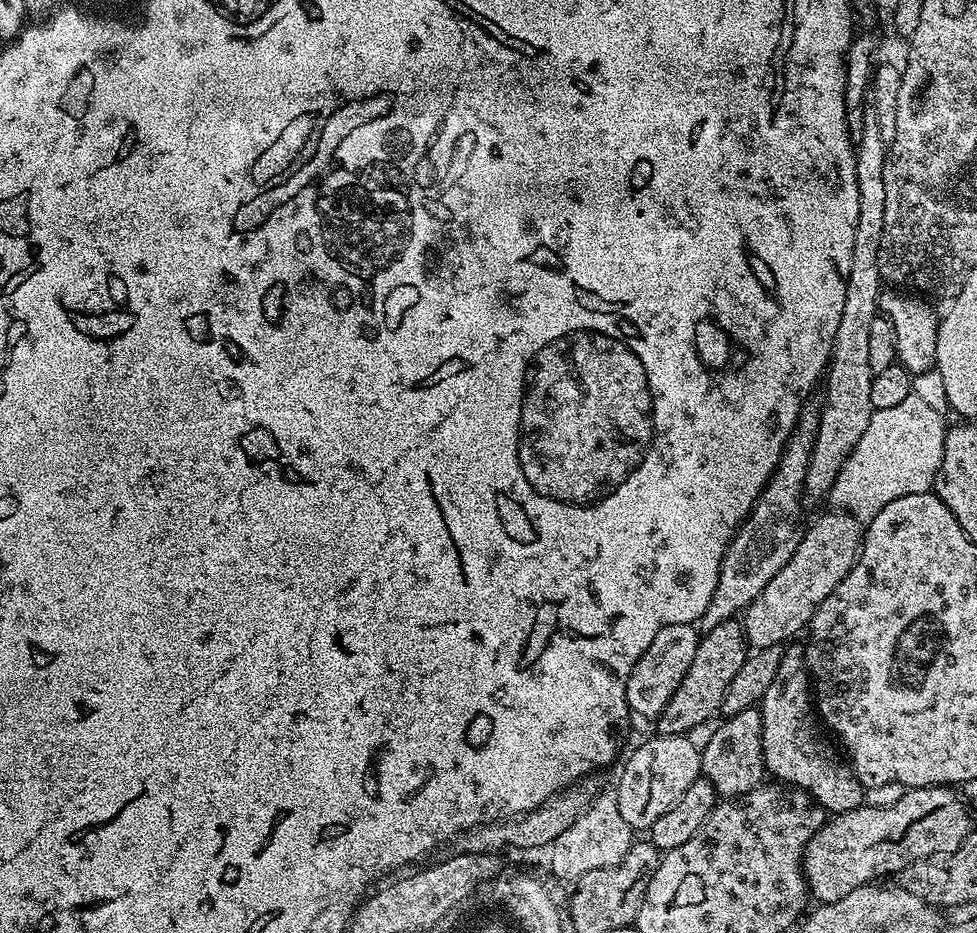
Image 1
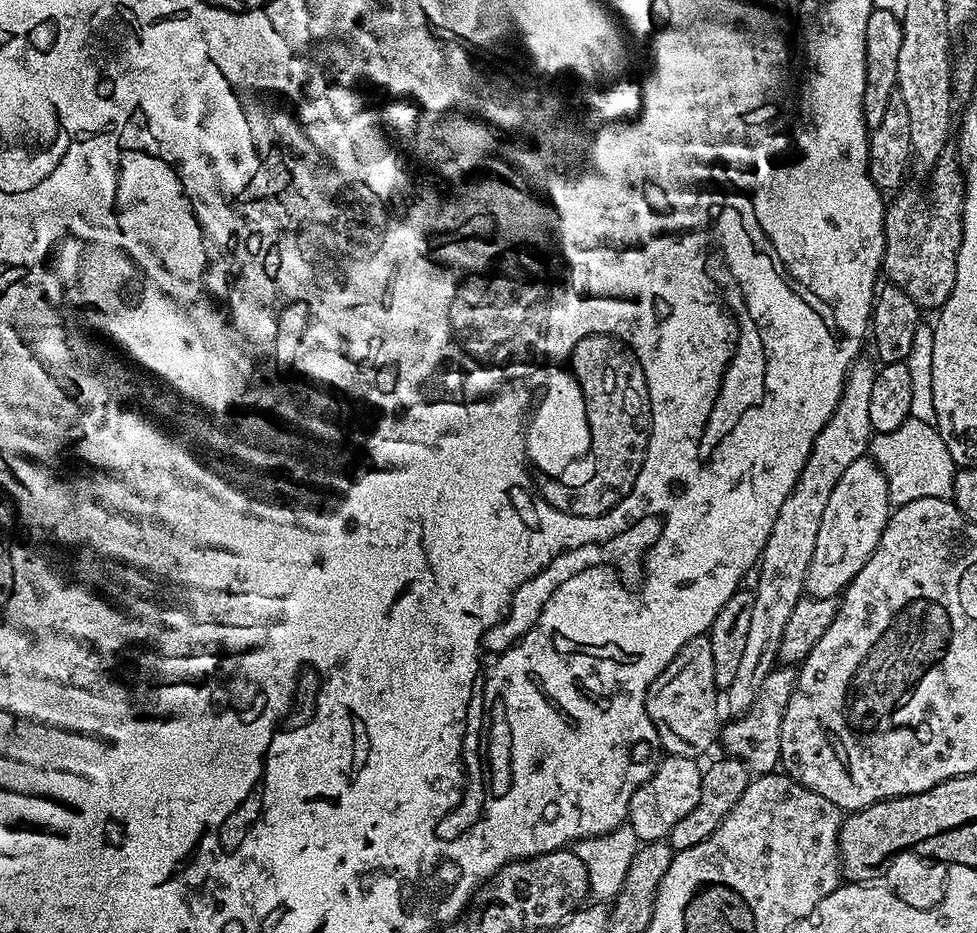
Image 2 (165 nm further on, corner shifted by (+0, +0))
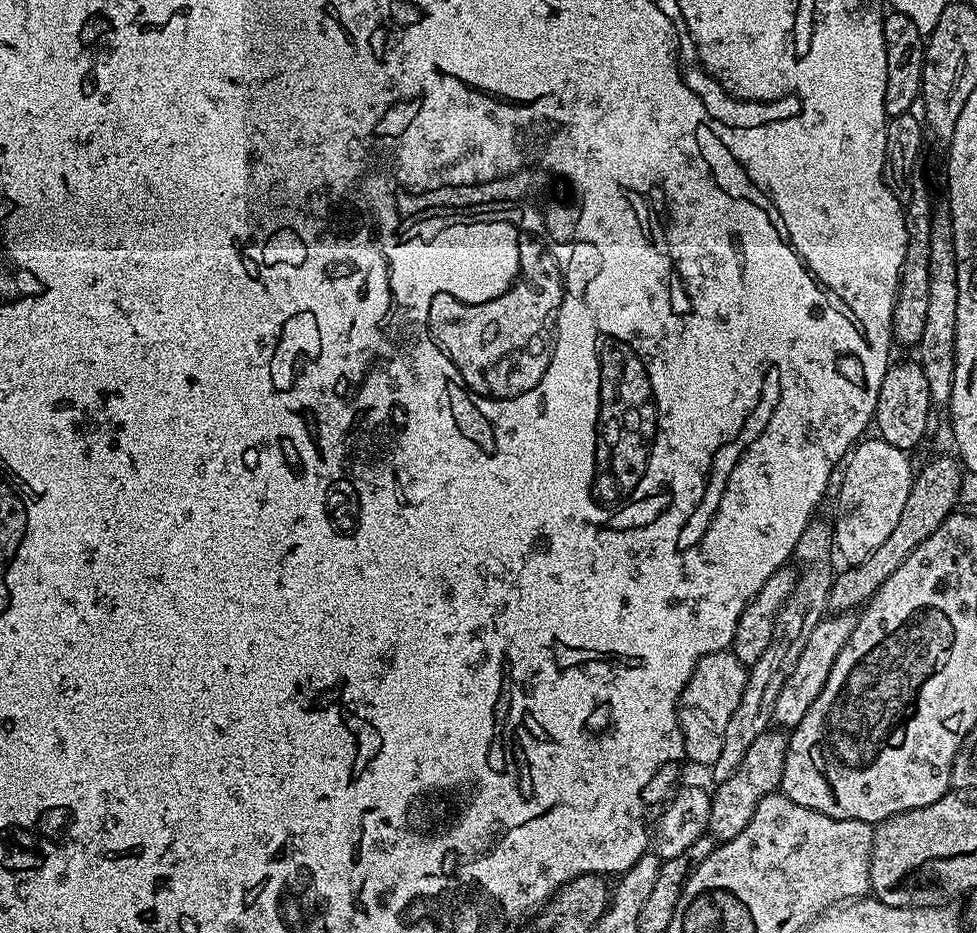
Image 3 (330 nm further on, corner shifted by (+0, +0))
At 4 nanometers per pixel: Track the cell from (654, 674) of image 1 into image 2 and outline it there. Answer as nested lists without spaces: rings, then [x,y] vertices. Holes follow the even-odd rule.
[[[707,635],[696,636],[678,650],[670,666],[648,688],[646,710],[658,730],[660,747],[667,755],[700,758],[703,752],[711,750],[712,743],[717,743],[722,719],[716,695],[714,650],[710,650]]]

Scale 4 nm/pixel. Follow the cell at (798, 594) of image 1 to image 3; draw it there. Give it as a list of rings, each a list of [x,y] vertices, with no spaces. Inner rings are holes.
[[[864,438],[853,447],[846,463],[843,465],[844,481],[840,484],[840,513],[834,520],[834,548],[849,565],[855,566],[894,531],[898,526],[898,517],[906,506],[906,498],[910,498],[914,464],[908,461],[909,453],[898,446],[890,446],[890,442],[879,438]]]

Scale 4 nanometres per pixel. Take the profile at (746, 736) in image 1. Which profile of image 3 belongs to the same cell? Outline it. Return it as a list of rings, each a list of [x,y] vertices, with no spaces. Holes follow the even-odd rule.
[[[841,612],[825,615],[824,619],[818,622],[818,626],[814,626],[814,634],[810,634],[790,678],[786,678],[782,690],[778,690],[778,702],[774,702],[772,707],[772,719],[781,729],[794,729],[798,722],[802,722],[802,718],[806,718],[810,706],[814,706],[814,698],[822,694],[822,686],[826,686],[830,670],[834,670],[834,658],[838,658],[850,634],[854,634],[855,625],[856,616],[852,612]]]

